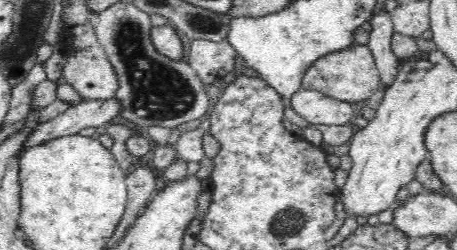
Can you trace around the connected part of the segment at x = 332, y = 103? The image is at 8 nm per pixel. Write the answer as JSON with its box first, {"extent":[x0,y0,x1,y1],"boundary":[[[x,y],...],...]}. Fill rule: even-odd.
{"extent":[289,88,354,124],"boundary":[[[300,88],[289,98],[292,110],[312,124],[350,124],[354,116],[351,103],[330,98],[320,91]]]}

